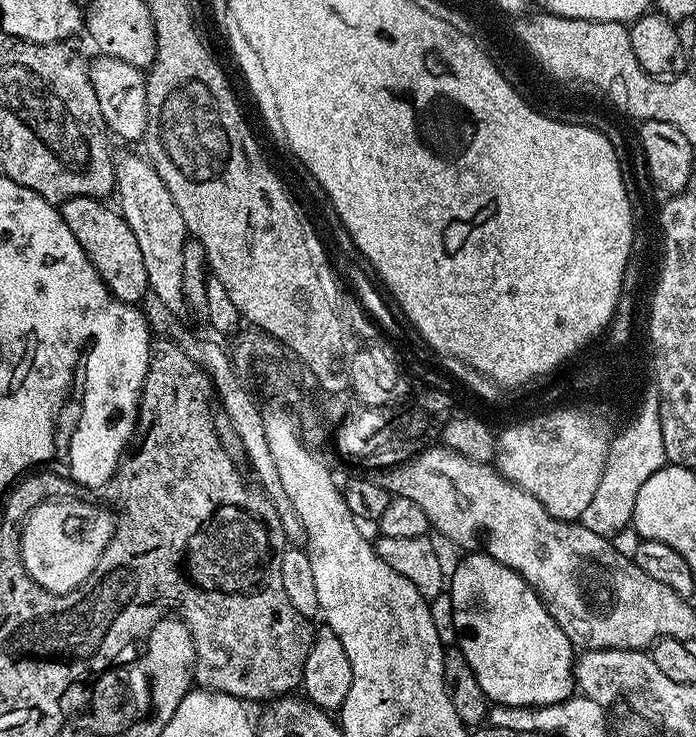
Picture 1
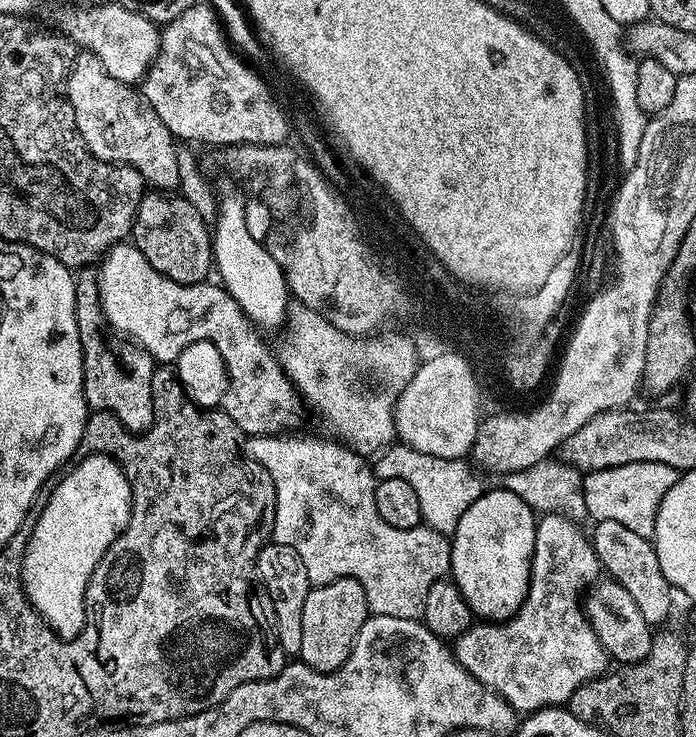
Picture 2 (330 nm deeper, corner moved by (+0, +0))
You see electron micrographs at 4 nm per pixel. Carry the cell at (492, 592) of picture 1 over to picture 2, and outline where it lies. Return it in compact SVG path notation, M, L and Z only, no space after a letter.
M507 486L489 487L458 518L458 526L450 536L450 579L462 590L473 617L484 622L508 620L522 606L530 586L537 519L531 506Z

